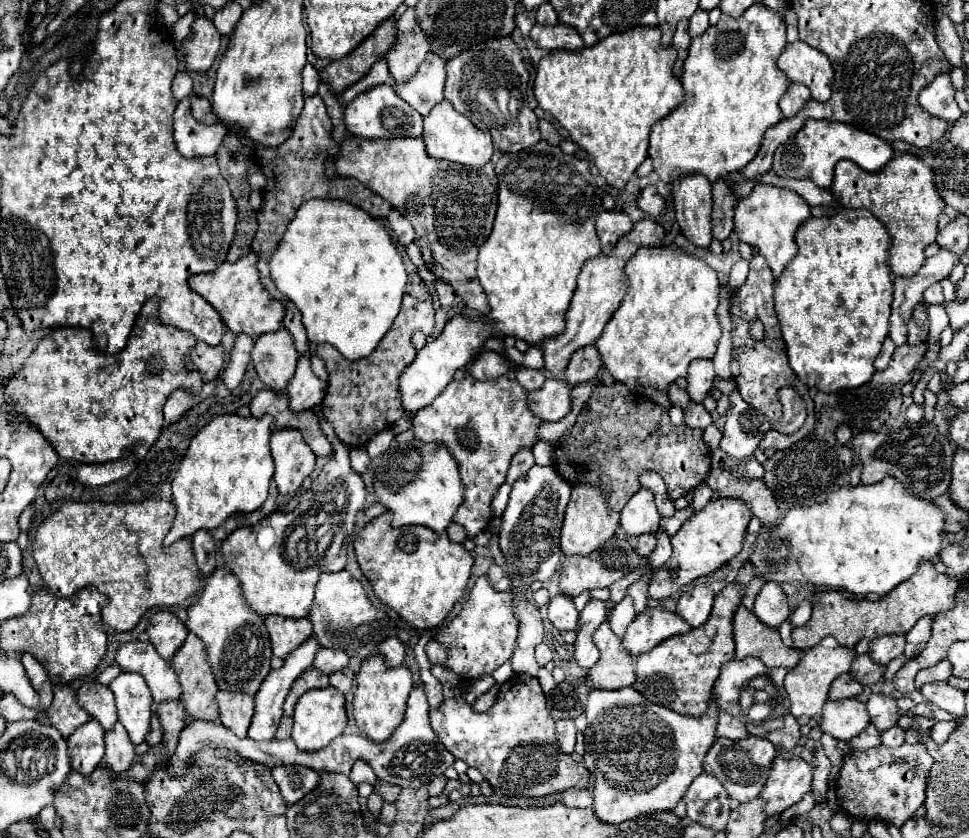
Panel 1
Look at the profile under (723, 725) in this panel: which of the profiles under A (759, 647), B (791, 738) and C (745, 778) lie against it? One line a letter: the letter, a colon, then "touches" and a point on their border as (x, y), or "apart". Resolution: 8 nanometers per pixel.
A: apart
B: apart
C: touches (732, 740)

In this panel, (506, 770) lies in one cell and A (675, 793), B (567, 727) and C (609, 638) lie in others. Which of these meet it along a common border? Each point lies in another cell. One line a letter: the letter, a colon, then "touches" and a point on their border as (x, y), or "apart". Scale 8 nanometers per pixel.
A: touches (586, 768)
B: touches (557, 741)
C: apart

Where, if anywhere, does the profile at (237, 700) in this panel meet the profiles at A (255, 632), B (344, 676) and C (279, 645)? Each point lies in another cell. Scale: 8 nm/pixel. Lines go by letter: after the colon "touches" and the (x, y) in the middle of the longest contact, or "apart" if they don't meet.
A: touches (235, 692)
B: apart
C: apart

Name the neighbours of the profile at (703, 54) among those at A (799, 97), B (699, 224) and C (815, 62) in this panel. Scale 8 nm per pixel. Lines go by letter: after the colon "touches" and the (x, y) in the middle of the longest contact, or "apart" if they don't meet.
A: touches (780, 99)
B: touches (691, 175)
C: touches (778, 67)

